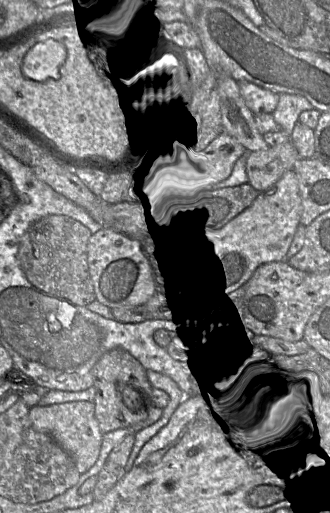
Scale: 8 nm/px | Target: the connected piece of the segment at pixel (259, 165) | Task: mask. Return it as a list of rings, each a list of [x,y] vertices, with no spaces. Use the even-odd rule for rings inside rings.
[[[290,140],[265,150],[248,152],[245,166],[248,184],[263,192],[286,171],[293,170],[298,159],[300,156]]]

